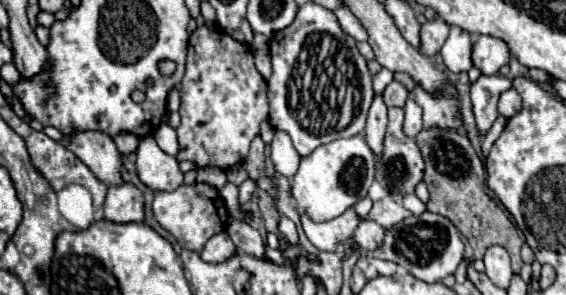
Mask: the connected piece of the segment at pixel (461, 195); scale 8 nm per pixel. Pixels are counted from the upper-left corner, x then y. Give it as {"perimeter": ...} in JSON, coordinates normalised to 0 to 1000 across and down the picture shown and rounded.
{"perimeter":[[[749,441],[735,461],[735,481],[746,508],[753,576],[749,576],[749,617],[760,651],[756,712],[770,719],[777,732],[788,732],[830,820],[837,847],[837,875],[852,881],[855,854],[869,827],[883,827],[898,847],[905,875],[908,922],[919,922],[922,875],[919,875],[919,834],[922,800],[901,732],[890,732],[890,712],[866,678],[859,658],[855,624],[855,563],[845,522],[837,515],[830,475],[820,454],[809,447],[784,447],[784,441]]]}

